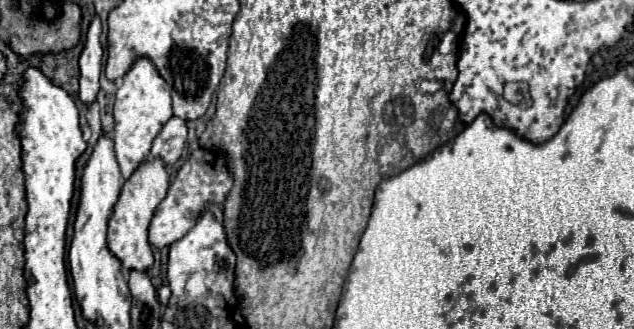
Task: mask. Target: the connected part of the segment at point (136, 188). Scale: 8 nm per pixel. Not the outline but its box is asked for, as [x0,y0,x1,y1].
[107,156,169,270]

